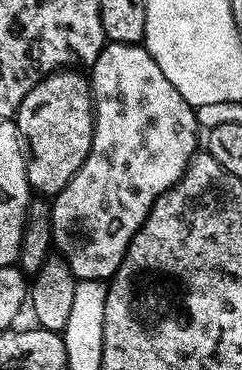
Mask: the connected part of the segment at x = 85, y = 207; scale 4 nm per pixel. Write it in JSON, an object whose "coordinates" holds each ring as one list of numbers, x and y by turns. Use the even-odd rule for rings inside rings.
{"coordinates":[[116,41,104,44,101,55,97,55,97,59,89,66,89,80,91,83,91,95,95,102,93,143,91,144,91,150,85,159,85,163,81,163,81,167,77,171,77,175,73,175,73,179,69,179,66,187,50,202,52,239,58,256,67,262,67,266,73,271,76,279,81,281,85,279,107,281,117,271,117,267,121,263,121,259,125,255,125,251,129,247,133,235,145,223,145,219,149,215,153,203,157,203,159,196,165,191,169,191,169,187,177,184,183,172,187,170,187,164,190,163,192,157,195,156,197,150,200,148,201,128,195,117,193,106,185,99,181,99,181,91,177,91,177,87,173,87,173,83,169,83,169,79,165,79,165,74,162,73,161,67,157,67,153,55,149,55,149,51,142,44,126,45,125,43,117,43]]}

